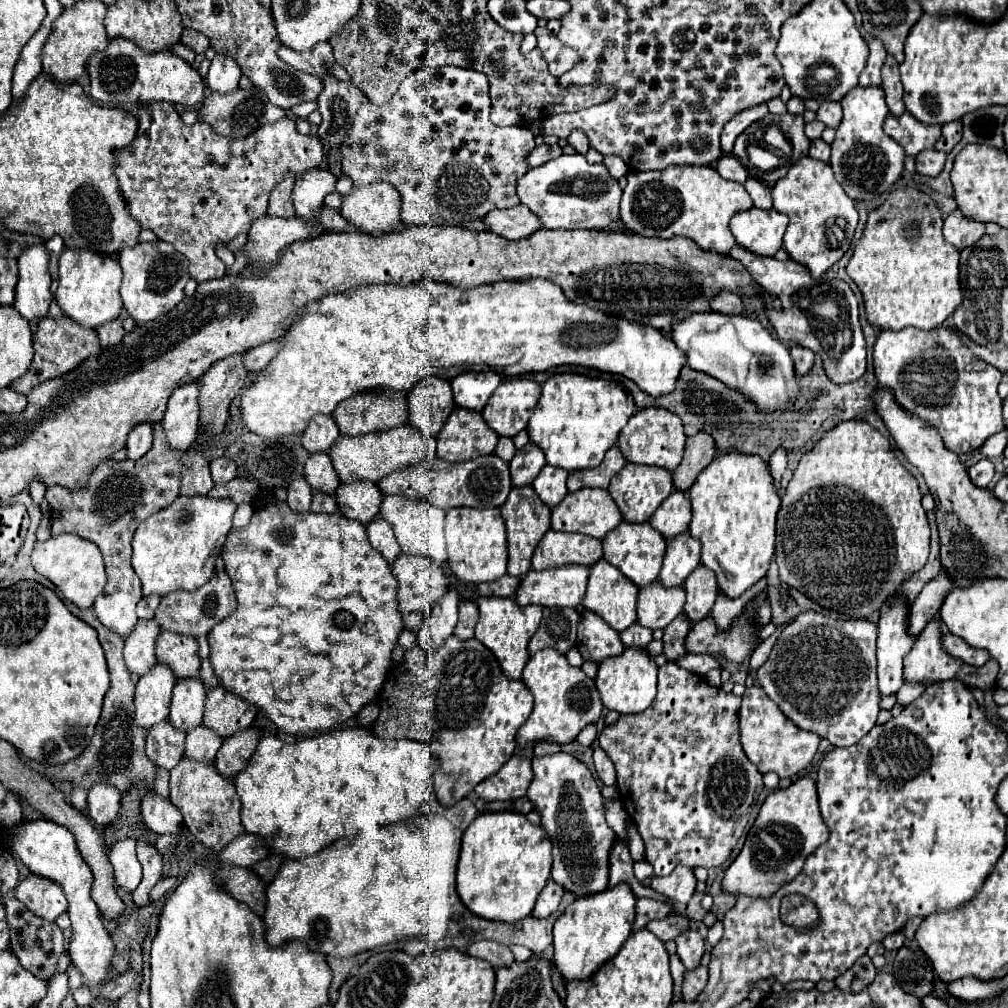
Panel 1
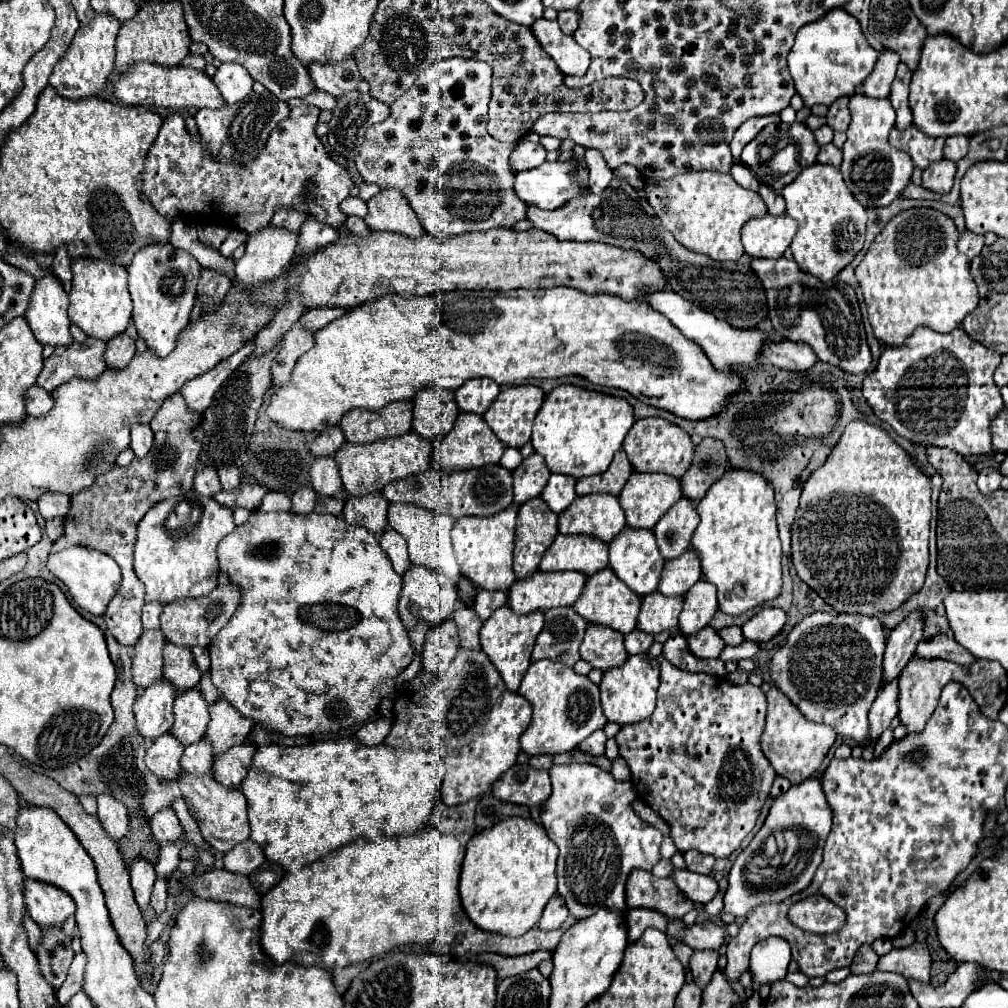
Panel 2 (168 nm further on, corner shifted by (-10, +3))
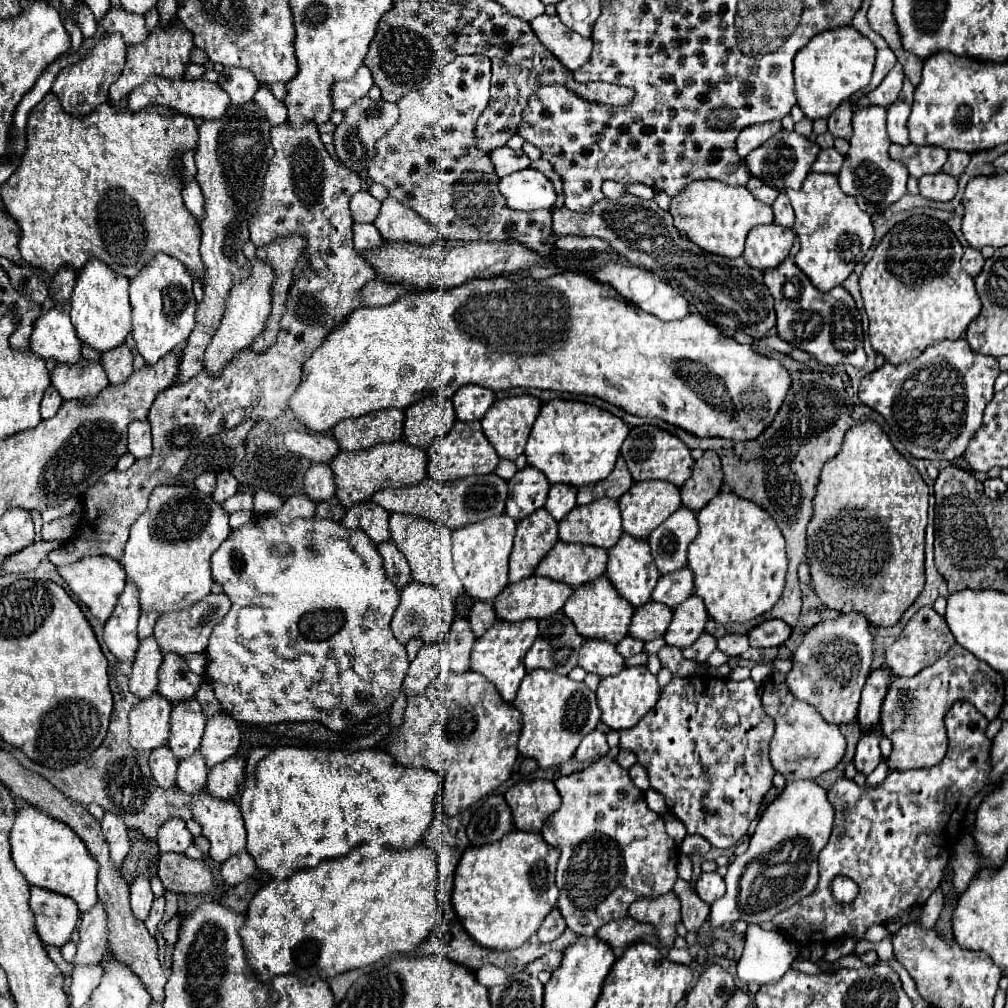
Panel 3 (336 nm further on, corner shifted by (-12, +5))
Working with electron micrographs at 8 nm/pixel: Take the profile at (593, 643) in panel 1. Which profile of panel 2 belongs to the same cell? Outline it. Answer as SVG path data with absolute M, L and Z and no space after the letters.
M590 624L580 646L580 656L598 670L620 666L628 658L628 652L624 652L624 636L602 624Z

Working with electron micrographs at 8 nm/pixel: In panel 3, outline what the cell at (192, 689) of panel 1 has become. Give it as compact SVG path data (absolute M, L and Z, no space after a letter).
M194 698L186 702L178 702L172 708L168 748L178 760L184 760L186 756L198 750L204 734L204 726L206 726L206 718L202 714L200 704Z

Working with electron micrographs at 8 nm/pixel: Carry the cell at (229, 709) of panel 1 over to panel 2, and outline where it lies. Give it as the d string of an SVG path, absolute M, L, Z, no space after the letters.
M218 698L214 704L210 704L210 724L206 738L212 742L214 752L222 754L232 746L242 744L248 738L252 726L254 720L240 716L232 704L226 704L224 698Z

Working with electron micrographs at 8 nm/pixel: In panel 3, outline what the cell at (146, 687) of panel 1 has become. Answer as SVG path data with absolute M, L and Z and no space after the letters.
M160 694L140 700L128 714L130 746L144 752L166 746L170 734L170 710L170 702Z

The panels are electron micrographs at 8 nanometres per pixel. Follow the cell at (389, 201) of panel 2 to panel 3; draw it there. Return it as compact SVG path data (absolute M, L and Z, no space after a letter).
M388 196L382 202L380 214L374 220L374 226L388 242L412 242L422 246L432 246L434 242L442 242L434 226L430 226L414 210L406 208L392 196Z

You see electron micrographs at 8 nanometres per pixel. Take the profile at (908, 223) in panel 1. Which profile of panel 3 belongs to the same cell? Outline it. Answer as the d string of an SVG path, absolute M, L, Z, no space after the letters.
M910 216L908 220L896 224L882 240L880 244L876 246L874 250L874 256L872 260L864 266L864 272L860 276L860 294L862 294L862 302L864 302L864 310L868 314L868 320L870 320L870 328L868 328L868 336L870 336L870 344L874 348L874 352L882 354L886 358L886 362L890 364L904 364L904 362L912 362L914 358L918 358L918 354L922 354L922 350L926 350L926 346L932 346L934 342L940 342L940 340L958 340L964 336L966 328L970 326L970 322L974 318L978 318L980 314L980 298L976 294L976 288L974 288L974 278L970 278L962 266L960 266L960 258L964 254L964 248L960 246L960 242L956 240L954 232L940 220L936 218L928 218L928 216Z

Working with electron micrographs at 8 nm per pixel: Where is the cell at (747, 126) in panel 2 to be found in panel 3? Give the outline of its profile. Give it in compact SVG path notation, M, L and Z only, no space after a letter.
M766 122L766 124L758 124L758 126L750 126L746 130L742 130L742 134L736 140L736 150L742 158L746 158L746 154L750 154L754 148L762 146L768 138L772 138L778 130L782 130L780 122Z

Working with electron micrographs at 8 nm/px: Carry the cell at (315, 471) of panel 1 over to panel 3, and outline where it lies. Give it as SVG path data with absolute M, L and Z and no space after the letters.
M312 464L304 474L304 494L314 502L322 502L322 500L330 500L334 492L336 492L336 484L330 466Z

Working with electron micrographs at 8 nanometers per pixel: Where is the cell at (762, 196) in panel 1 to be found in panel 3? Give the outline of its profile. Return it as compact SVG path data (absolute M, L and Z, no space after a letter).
M784 192L776 198L776 202L772 204L772 210L774 210L774 222L778 226L784 226L784 228L794 226L794 210L792 210L792 206L790 206Z

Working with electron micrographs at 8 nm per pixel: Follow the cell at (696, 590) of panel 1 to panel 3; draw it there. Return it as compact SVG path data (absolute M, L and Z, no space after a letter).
M692 594L672 612L672 622L664 634L666 644L680 650L688 648L704 632L706 620L708 620L708 614L702 598Z

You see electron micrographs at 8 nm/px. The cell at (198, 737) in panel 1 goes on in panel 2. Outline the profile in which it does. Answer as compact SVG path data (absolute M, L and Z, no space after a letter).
M206 738L198 740L192 746L186 746L184 754L182 754L182 770L190 772L190 774L210 774L212 772L212 762L214 762L214 754L212 754L212 744L208 744Z

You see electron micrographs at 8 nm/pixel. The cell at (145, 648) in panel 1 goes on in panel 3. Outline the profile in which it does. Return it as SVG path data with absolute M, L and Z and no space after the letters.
M154 636L140 640L136 658L132 664L132 674L130 674L130 692L136 698L144 700L156 692L160 664L162 664L162 652Z

